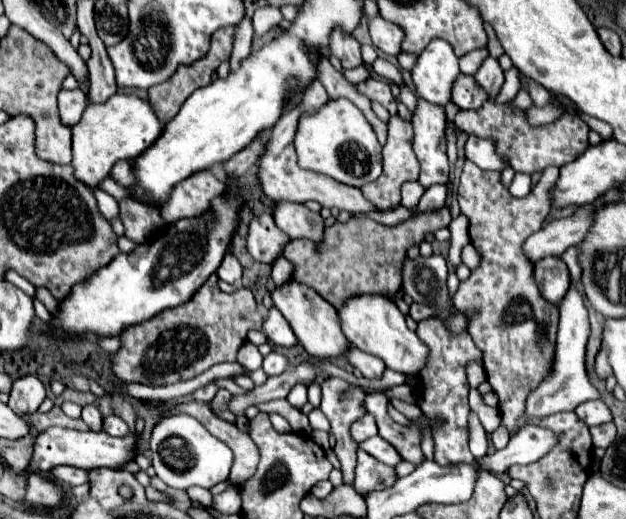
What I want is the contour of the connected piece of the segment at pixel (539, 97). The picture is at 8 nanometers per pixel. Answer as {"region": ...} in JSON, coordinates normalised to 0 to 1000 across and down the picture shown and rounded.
{"region":[[[832,146],[832,162],[845,173],[845,181],[848,181],[848,189],[851,189],[851,197],[855,197],[855,204],[871,204],[877,193],[883,193],[883,189],[887,189],[883,181],[877,181],[867,166],[861,166],[858,158],[851,158],[848,150]]]}

